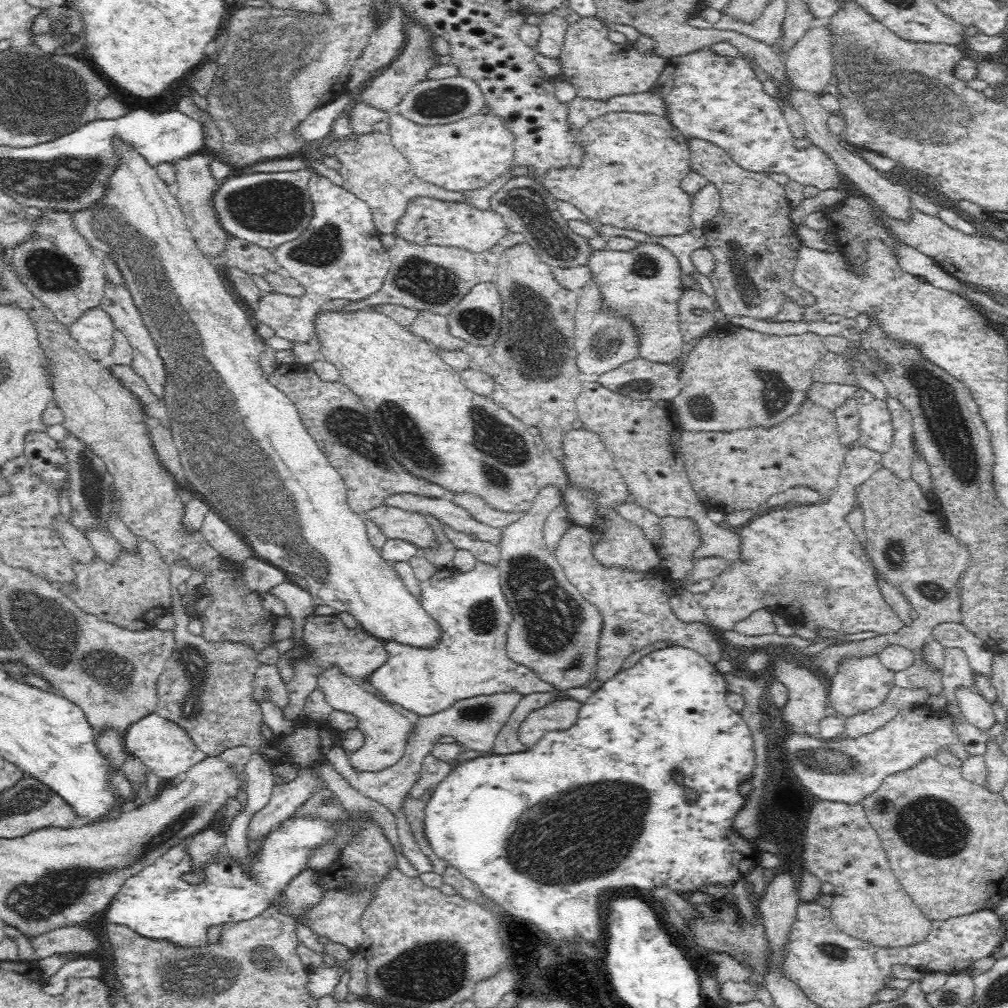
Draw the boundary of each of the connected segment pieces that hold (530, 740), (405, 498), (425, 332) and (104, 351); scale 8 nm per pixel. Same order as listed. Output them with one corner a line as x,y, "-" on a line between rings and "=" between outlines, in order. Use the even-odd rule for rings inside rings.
556,698
544,706
530,709
516,728
516,737
528,748
534,746
544,732
562,730
574,724
580,702
573,698
=
408,493
391,494
385,504
402,510
428,514
434,516
440,522
460,532
466,532
476,536
478,541
490,542
498,546
502,539
502,529
488,526
476,520
470,513
450,500
445,498
428,498
=
428,308
425,309
419,310
416,318
412,320
412,324
408,328
410,332
442,349
462,349
467,346
463,340
448,334
448,323
446,323
445,316
435,314
=
100,307
91,308
68,328
69,335
93,359
102,360
112,352
116,329
110,316

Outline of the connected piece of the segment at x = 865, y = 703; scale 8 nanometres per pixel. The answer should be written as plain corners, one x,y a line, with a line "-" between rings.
876,653
842,657
838,668
831,674
831,677
826,677
829,706
832,706
844,718
858,713
866,713
878,707
886,700
888,692
894,686
893,671
881,663

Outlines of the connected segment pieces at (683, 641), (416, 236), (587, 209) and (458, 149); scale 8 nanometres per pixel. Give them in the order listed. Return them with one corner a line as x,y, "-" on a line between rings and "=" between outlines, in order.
572,526
563,535
554,554
564,579
567,579
567,582
579,592
584,600
597,608
602,620
604,620
602,622
604,626
602,626
602,632
598,638
598,650
596,650
596,672
593,672
596,683
613,677
622,669
634,666
640,660
640,656
648,654
650,650
664,648
664,646
680,645
690,648
690,650
704,656
712,664
725,657
725,649
719,644
718,636
712,627
698,621
698,619
682,620
674,614
668,598
674,596
677,585
666,567
644,572
644,570
630,570
630,568
622,568
622,566
604,566
592,555
595,544
602,543
602,540
605,540
604,533
594,531
594,527
=
416,195
396,223
394,234
417,244
458,246
470,251
484,251
498,244
509,230
491,210
478,209
468,202
448,202
=
628,111
605,112
575,131
573,144
581,150
579,163
548,167
540,180
555,199
570,202
597,226
630,227
640,231
644,238
681,235
694,229
689,213
690,194
680,184
681,176
690,169
686,139
666,116
=
484,110
456,122
435,125
410,122
396,112
390,112
386,120
388,120
388,134
392,146
404,157
416,178
421,182
432,183
446,190
474,190
488,187
492,181
512,168
514,133
510,131
498,113

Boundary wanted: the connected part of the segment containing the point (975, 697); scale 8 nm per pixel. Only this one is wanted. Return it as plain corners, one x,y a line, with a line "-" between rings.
970,687
958,688
955,692
958,708
962,712
962,718
979,728
985,730
996,726
992,703
983,699
976,691

